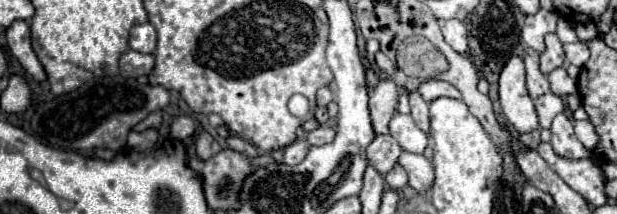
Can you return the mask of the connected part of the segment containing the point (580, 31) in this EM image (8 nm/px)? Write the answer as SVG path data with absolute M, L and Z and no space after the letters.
M577 23L576 33L581 41L589 41L597 36L597 29L593 23Z

